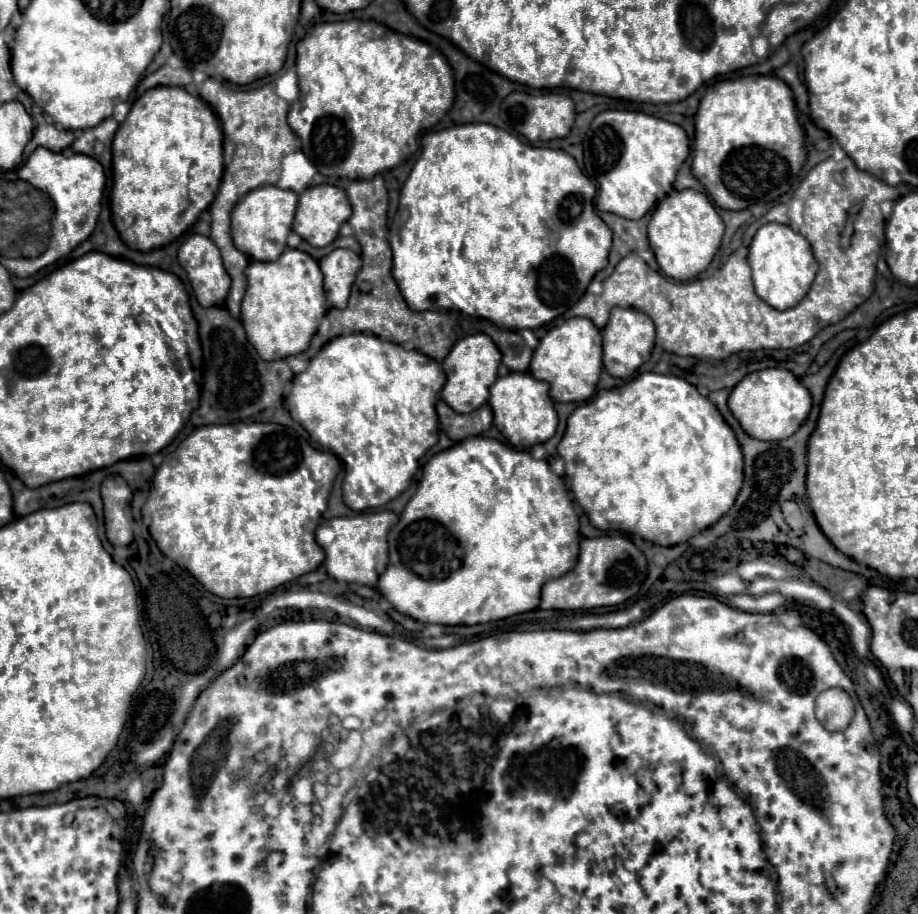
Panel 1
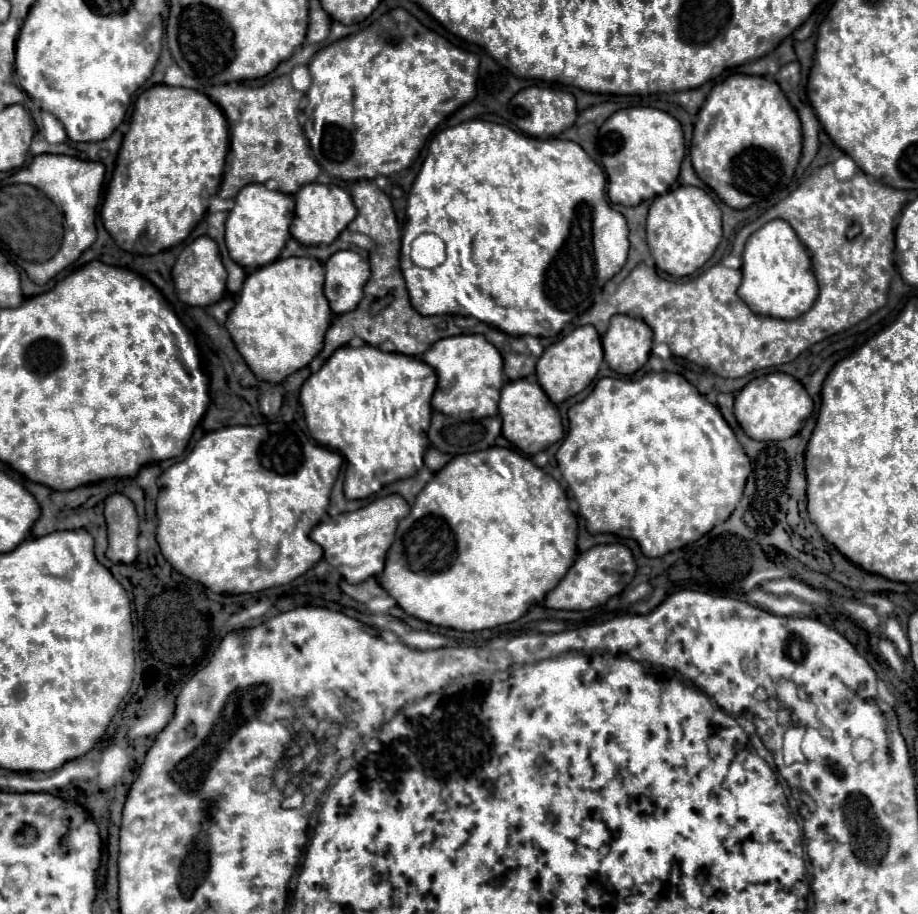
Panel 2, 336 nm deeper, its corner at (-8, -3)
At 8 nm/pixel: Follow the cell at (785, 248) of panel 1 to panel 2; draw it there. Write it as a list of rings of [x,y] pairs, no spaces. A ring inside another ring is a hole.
[[[773,219],[759,227],[747,239],[741,259],[743,283],[739,285],[737,295],[747,303],[747,307],[755,315],[773,319],[797,319],[803,313],[807,313],[815,303],[819,287],[811,271],[811,259],[787,221]]]

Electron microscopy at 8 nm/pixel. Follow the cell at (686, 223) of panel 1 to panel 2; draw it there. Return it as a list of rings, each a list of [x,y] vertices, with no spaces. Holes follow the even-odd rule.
[[[679,185],[655,197],[649,207],[645,227],[647,245],[655,265],[673,277],[685,277],[703,267],[715,253],[721,241],[721,209],[703,189]]]

